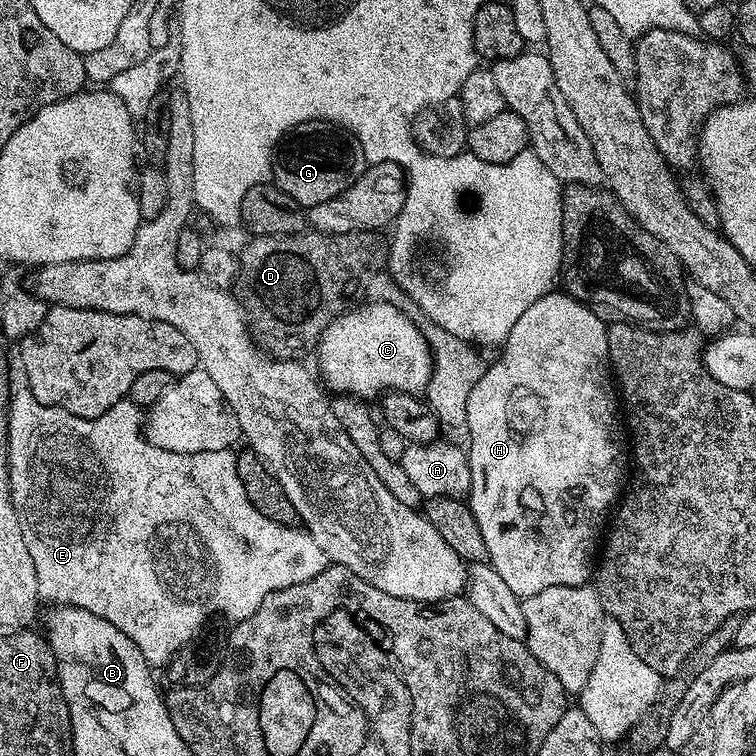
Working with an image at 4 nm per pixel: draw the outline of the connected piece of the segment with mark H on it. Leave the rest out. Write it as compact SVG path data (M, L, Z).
M553 290L538 298L538 302L534 302L534 306L530 306L526 314L518 318L518 322L514 322L514 330L510 330L499 352L500 357L485 367L482 378L478 378L478 386L470 390L470 398L466 402L466 451L472 475L472 490L466 497L466 503L472 508L482 532L488 551L487 559L498 578L502 578L502 582L506 582L506 586L510 586L510 590L514 590L514 594L521 598L538 594L538 590L546 590L550 586L578 586L589 583L593 579L594 565L597 563L602 537L606 532L604 519L607 516L609 519L614 505L621 499L620 487L624 484L626 428L622 423L621 409L618 407L618 392L610 375L608 325L598 318L598 314L589 310L583 299L576 297L575 300L564 292Z

